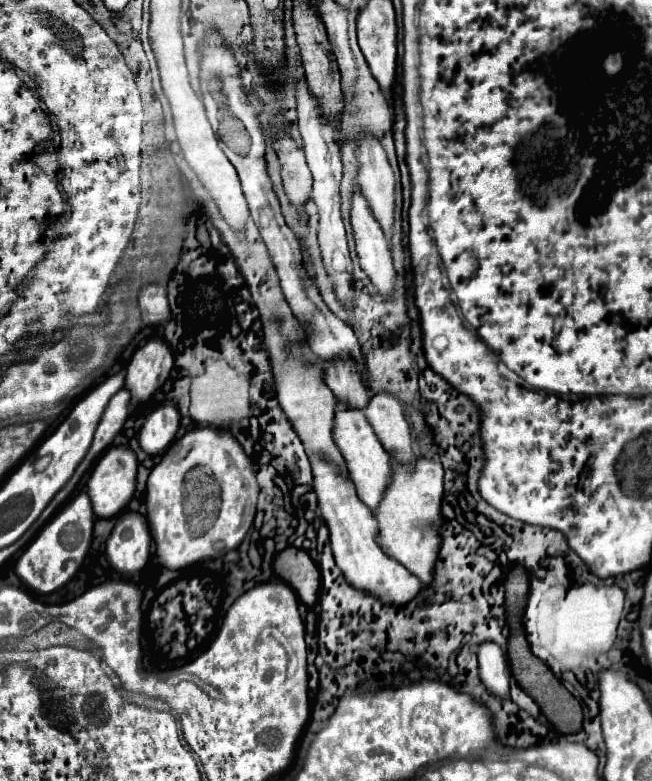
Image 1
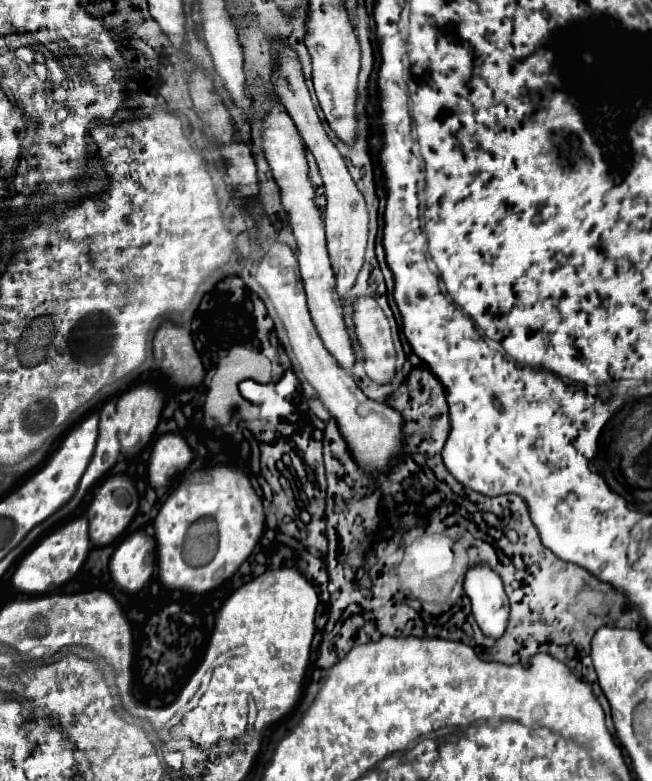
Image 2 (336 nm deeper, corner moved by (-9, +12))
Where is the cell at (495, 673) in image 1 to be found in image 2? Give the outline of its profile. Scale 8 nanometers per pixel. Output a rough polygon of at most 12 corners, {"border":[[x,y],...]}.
{"border":[[487,565],[465,577],[479,629],[503,637],[509,601],[501,577]]}

